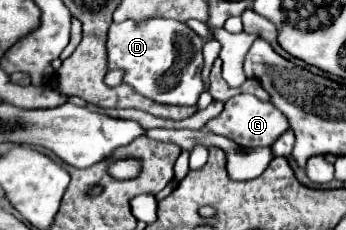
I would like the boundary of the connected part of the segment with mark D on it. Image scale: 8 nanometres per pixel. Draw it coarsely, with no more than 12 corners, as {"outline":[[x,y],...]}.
{"outline":[[168,18],[114,22],[108,70],[158,104],[194,106],[202,38]]}

